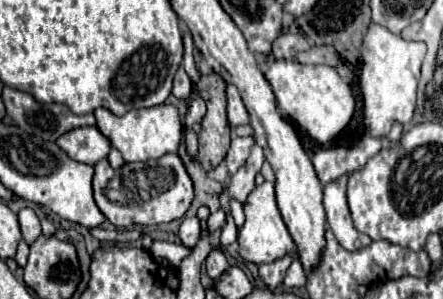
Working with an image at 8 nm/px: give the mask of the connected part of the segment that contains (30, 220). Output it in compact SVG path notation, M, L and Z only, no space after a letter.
M23 208L19 212L19 226L21 226L21 232L23 232L23 240L27 244L33 244L37 240L37 236L41 234L39 218L31 208Z

